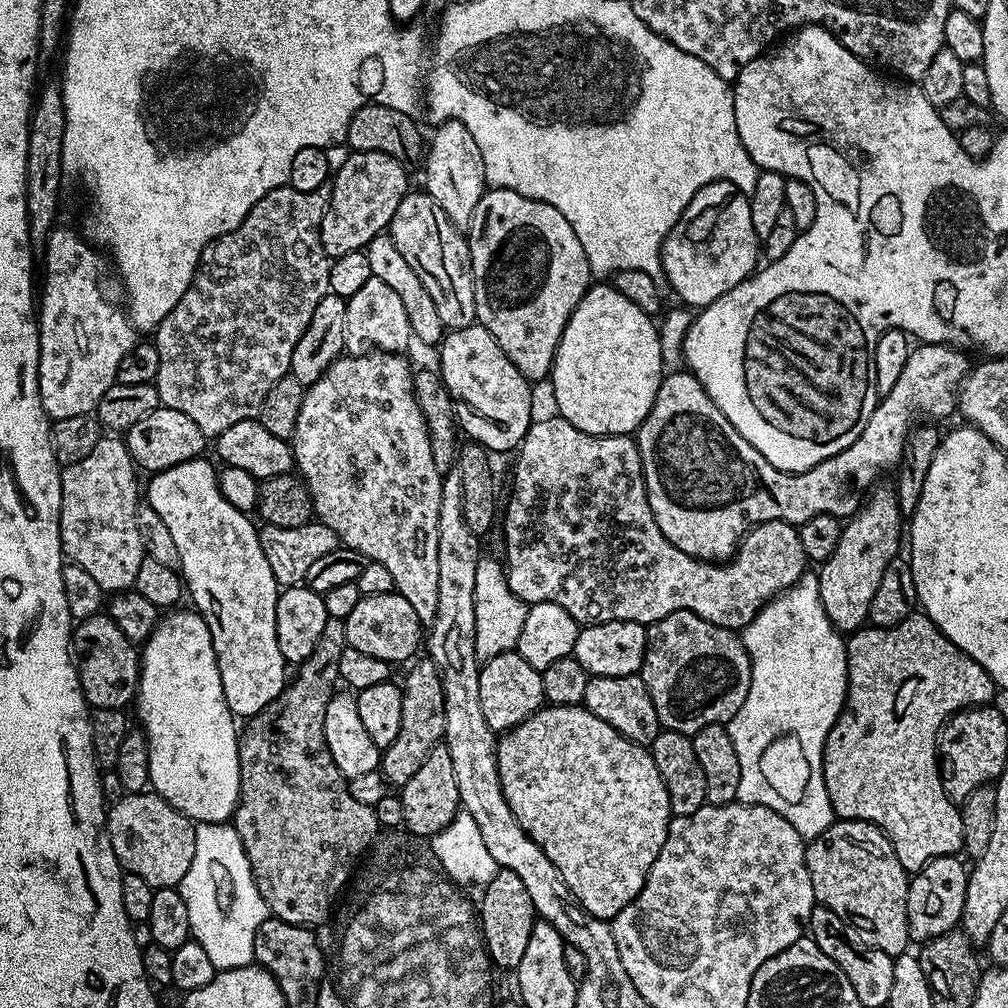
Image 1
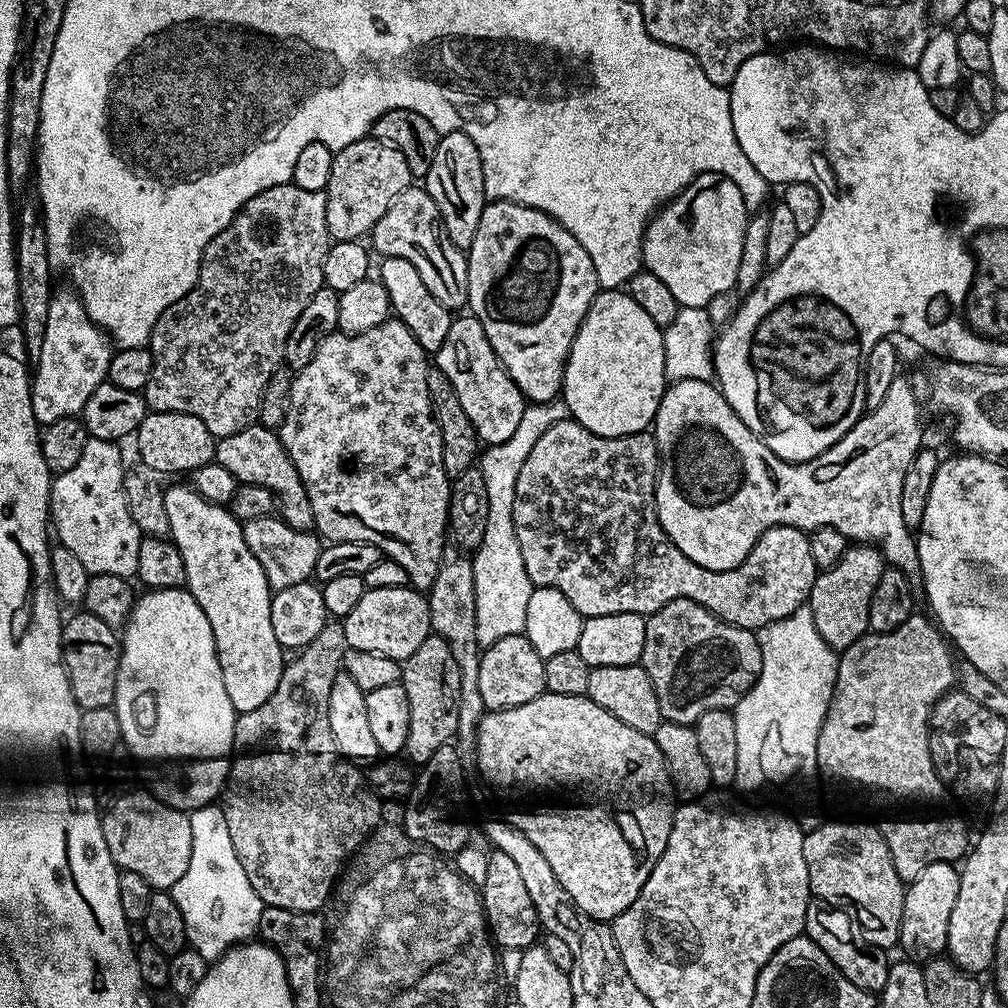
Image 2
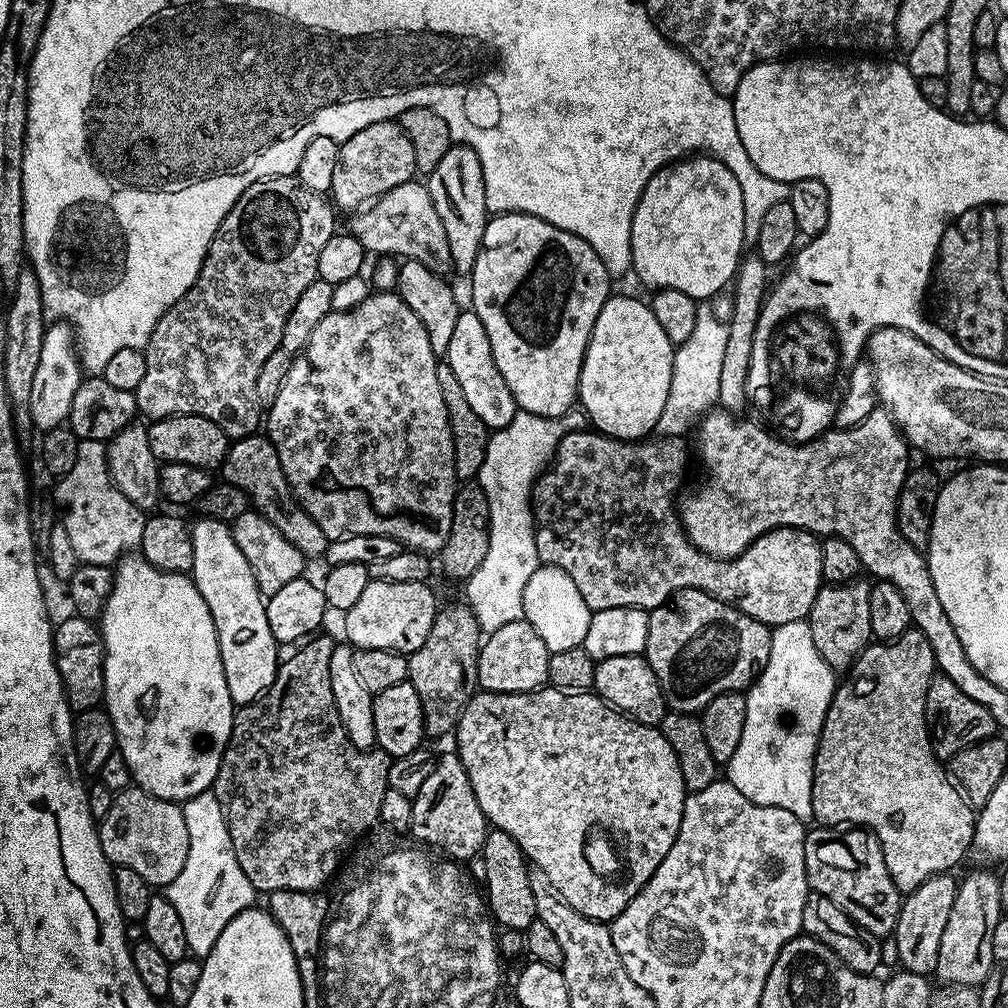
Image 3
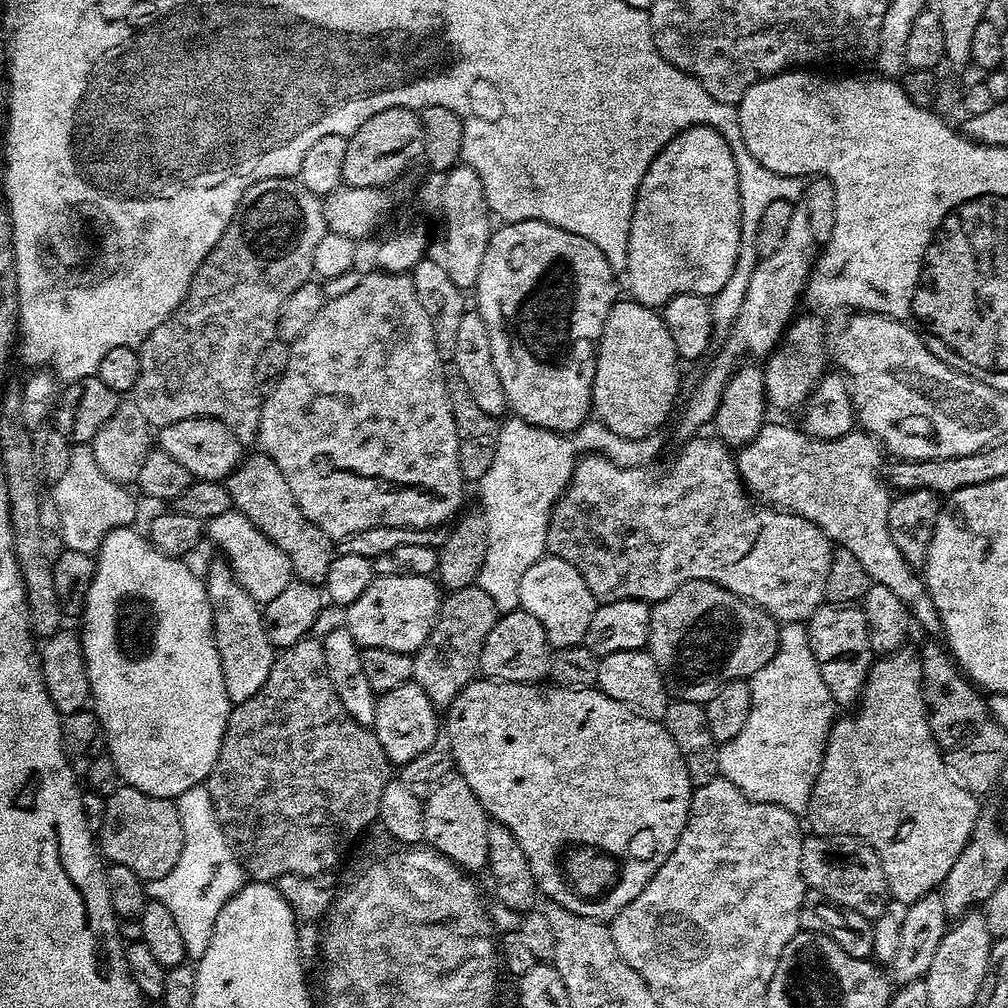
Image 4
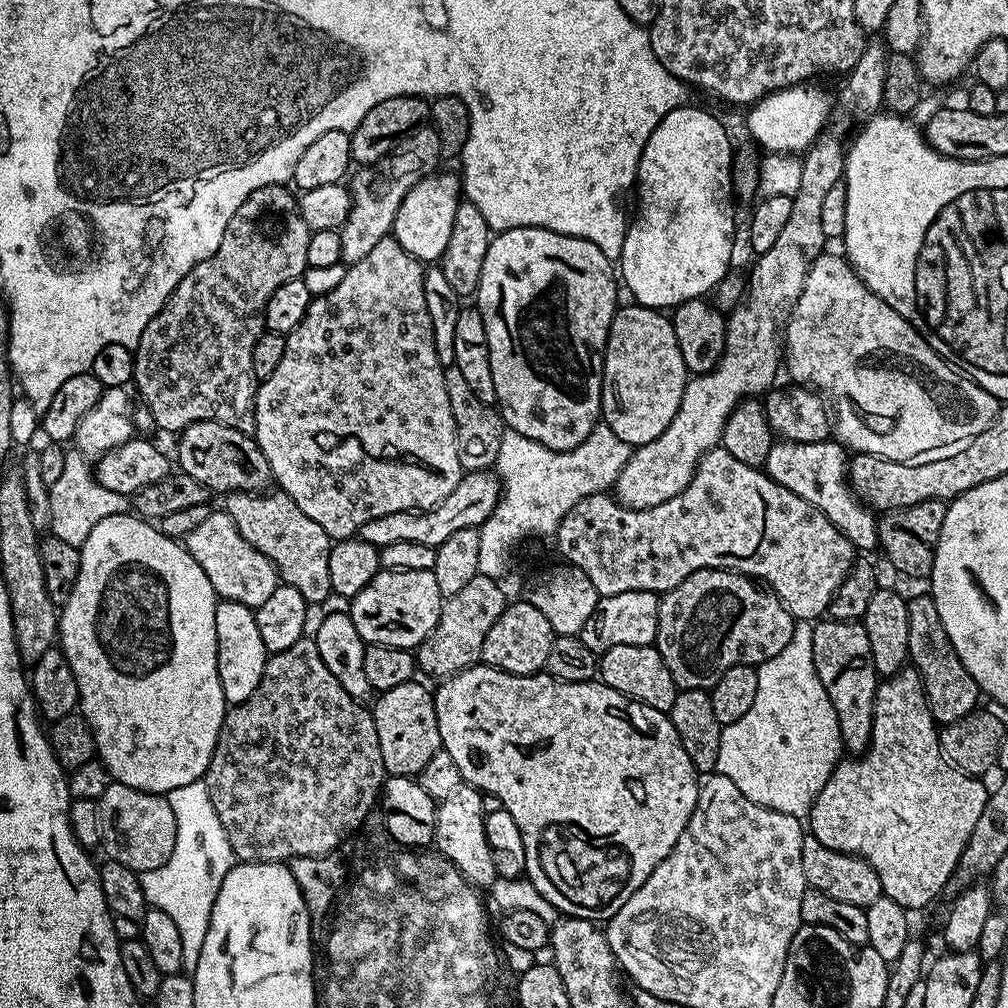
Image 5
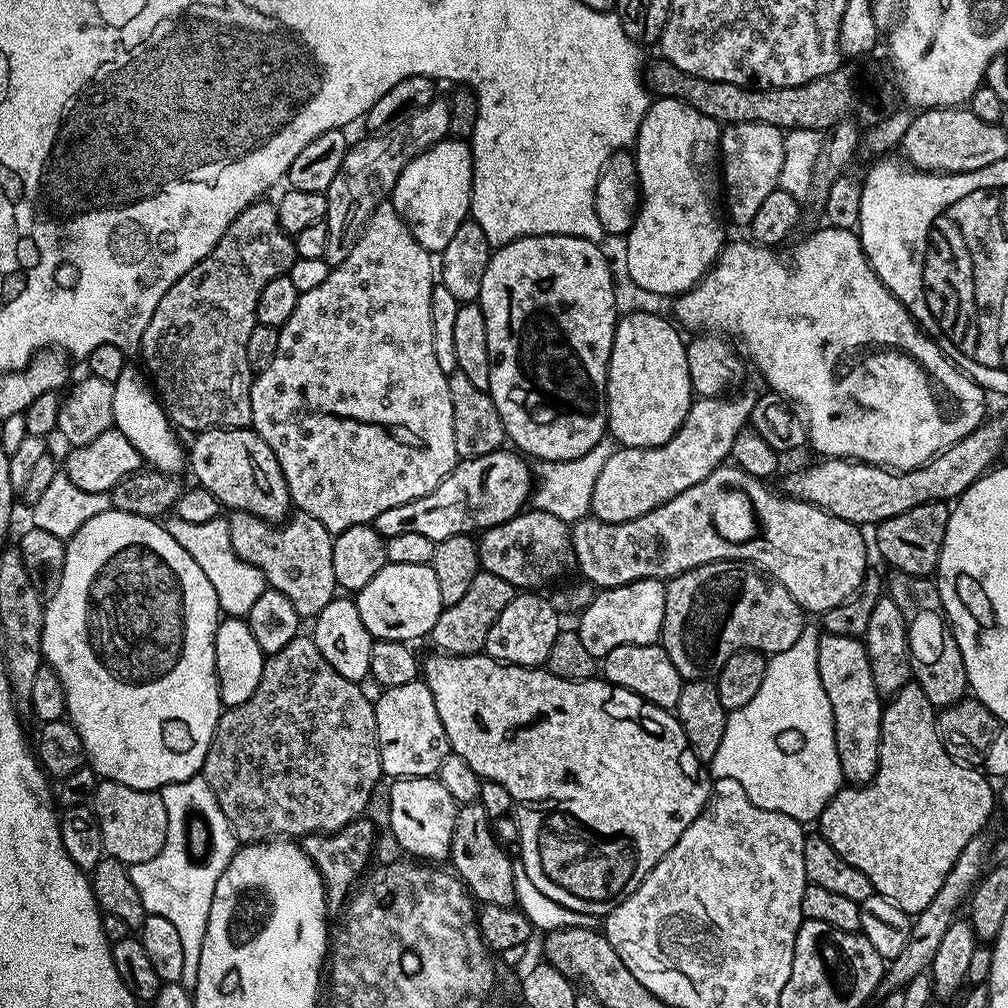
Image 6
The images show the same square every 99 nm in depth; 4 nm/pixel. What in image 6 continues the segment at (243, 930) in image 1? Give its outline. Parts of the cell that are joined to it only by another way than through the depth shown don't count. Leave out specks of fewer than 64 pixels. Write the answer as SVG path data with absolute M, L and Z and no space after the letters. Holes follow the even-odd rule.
M197 774L189 780L167 784L166 787L159 789L159 794L166 806L168 819L166 842L159 854L150 858L150 862L131 865L128 873L130 882L134 882L134 887L142 897L145 913L149 916L167 918L177 928L184 951L180 983L192 990L198 982L198 962L202 954L202 942L206 938L210 906L214 902L214 886L222 870L226 870L230 858L236 852L238 841L232 833L226 814L222 814L203 775ZM188 804L196 804L196 808L204 808L204 812L208 812L208 820L212 820L212 828L216 828L216 852L212 852L212 864L208 864L208 868L192 868L192 864L184 860L184 808L188 808Z

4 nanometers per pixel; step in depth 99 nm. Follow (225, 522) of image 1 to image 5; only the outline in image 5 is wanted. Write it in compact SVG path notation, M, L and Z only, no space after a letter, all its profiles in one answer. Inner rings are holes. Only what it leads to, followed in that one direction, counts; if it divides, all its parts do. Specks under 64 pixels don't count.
M220 600L216 606L216 645L218 646L218 678L222 682L222 694L229 705L241 704L258 690L258 682L262 682L264 667L269 652L262 642L262 634L258 634L258 622L255 611L242 602Z

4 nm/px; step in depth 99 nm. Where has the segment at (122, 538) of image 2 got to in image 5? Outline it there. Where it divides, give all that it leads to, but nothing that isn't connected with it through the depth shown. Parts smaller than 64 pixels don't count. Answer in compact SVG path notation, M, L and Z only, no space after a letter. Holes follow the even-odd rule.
M75 450L64 453L62 475L48 489L50 494L51 535L62 538L62 542L70 542L70 546L79 548L90 538L90 530L102 522L102 518L119 516L130 508L129 497L114 494L114 490L106 490L102 482L96 480L96 474L89 457Z

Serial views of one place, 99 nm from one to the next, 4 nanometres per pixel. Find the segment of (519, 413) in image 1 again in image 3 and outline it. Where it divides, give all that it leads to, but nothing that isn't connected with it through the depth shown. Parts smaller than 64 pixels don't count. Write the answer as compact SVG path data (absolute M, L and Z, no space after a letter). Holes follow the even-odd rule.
M461 311L458 323L454 325L454 334L450 338L446 363L458 377L467 404L472 407L474 414L478 414L478 418L482 418L488 429L510 426L510 418L514 418L514 414L518 411L514 394L510 394L506 378L502 378L502 373L498 371L494 354L490 350L490 338L486 338L486 326L482 326L482 318L478 318L476 312Z

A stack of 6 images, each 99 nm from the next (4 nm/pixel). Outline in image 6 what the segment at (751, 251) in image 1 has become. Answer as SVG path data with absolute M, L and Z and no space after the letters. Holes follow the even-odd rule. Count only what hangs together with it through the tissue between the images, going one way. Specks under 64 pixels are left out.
M671 98L653 99L642 118L642 126L634 141L640 179L640 203L636 221L626 234L628 245L624 248L624 264L628 267L629 278L652 296L675 298L695 288L724 250L726 237L725 221L722 219L721 131L721 125L706 118L706 114L698 114L694 106L686 106L686 102Z

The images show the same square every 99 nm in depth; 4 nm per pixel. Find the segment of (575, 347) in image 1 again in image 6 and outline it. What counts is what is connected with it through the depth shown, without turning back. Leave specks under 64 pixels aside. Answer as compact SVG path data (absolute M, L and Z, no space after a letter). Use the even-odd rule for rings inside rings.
M632 312L629 316L621 315L616 321L608 363L608 432L617 445L626 448L662 446L674 438L682 422L686 422L686 414L692 409L694 393L690 366L686 366L686 340L680 337L681 329L669 320L663 320L652 312Z

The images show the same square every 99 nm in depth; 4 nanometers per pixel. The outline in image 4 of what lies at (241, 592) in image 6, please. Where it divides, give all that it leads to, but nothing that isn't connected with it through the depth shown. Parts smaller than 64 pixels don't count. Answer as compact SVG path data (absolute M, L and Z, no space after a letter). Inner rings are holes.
M235 510L218 514L218 518L207 521L206 536L216 543L217 550L221 552L217 553L232 565L232 577L257 604L269 604L278 598L278 594L282 594L282 590L286 590L286 586L292 584L294 577L290 558L286 558L286 554L282 554L282 550L278 550L278 546L274 546L274 542L270 542L270 538L266 538L266 534L262 534L262 530L258 530L258 526L246 518L246 514Z

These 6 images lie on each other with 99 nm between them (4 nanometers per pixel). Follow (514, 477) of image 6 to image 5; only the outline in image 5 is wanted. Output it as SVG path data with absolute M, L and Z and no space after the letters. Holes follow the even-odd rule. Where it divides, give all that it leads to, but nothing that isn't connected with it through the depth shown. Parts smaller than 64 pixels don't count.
M495 471L464 472L458 486L437 508L417 510L415 512L399 512L385 514L382 518L374 518L374 522L366 522L359 530L359 539L370 542L374 547L382 549L394 542L422 542L422 546L437 548L450 534L463 528L479 528L490 518L494 506L500 501L500 477Z

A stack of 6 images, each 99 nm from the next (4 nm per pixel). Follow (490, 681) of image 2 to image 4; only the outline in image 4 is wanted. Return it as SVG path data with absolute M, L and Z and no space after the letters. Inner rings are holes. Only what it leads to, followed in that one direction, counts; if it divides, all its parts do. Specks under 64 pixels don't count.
M523 610L506 612L497 619L495 626L490 630L490 634L486 634L486 642L482 646L482 654L480 655L479 671L485 677L493 680L509 680L515 684L535 684L547 677L549 655L550 645L542 622Z

